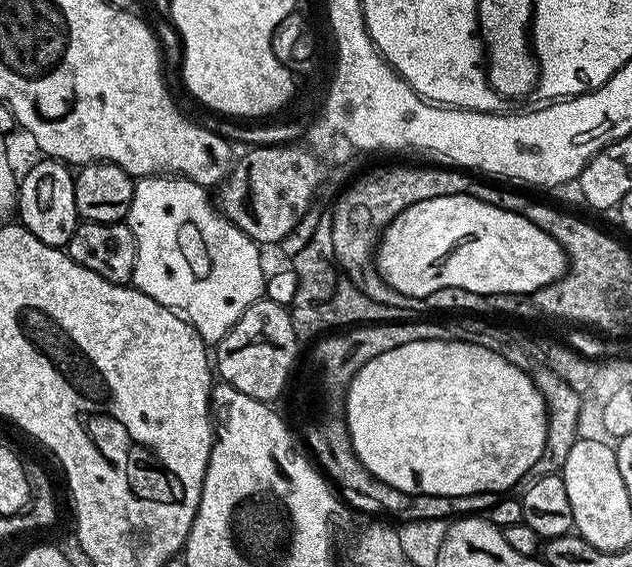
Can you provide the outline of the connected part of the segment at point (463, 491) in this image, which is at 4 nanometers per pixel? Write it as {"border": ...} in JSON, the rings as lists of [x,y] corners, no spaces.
{"border":[[[431,338],[426,341],[403,343],[403,347],[391,347],[391,351],[383,351],[383,355],[375,355],[371,363],[363,363],[359,372],[349,380],[349,387],[344,390],[343,397],[345,397],[343,420],[345,426],[349,428],[349,438],[359,463],[363,463],[363,467],[367,467],[367,471],[371,471],[375,479],[410,495],[447,497],[469,496],[476,493],[504,494],[512,490],[509,488],[516,481],[524,482],[536,470],[539,459],[543,455],[543,443],[547,439],[549,412],[545,409],[543,395],[535,387],[528,372],[510,363],[503,354],[490,349],[488,345],[479,345],[471,341]]]}

